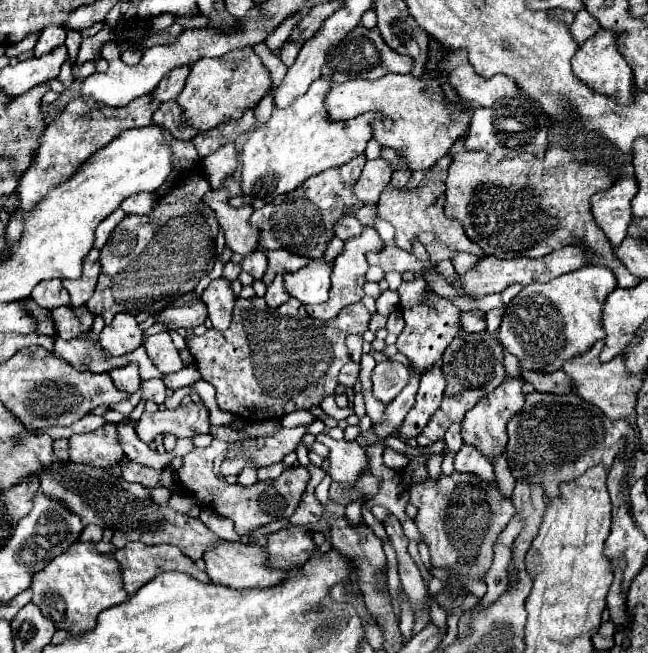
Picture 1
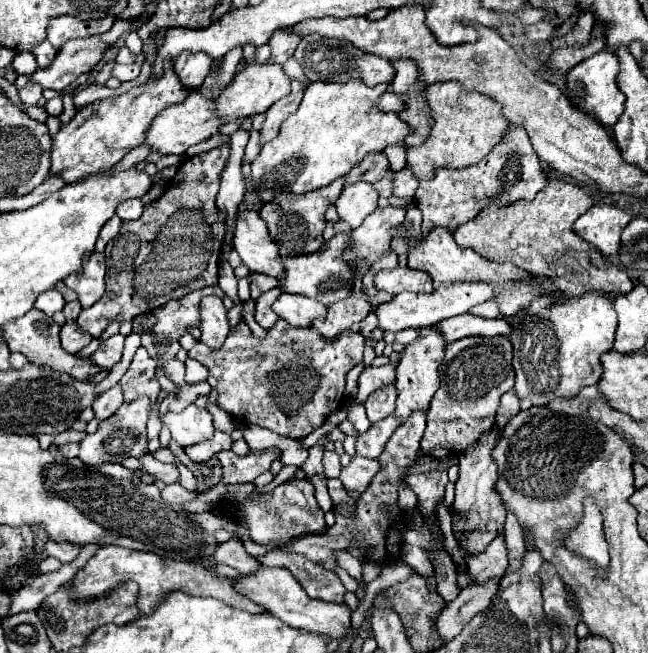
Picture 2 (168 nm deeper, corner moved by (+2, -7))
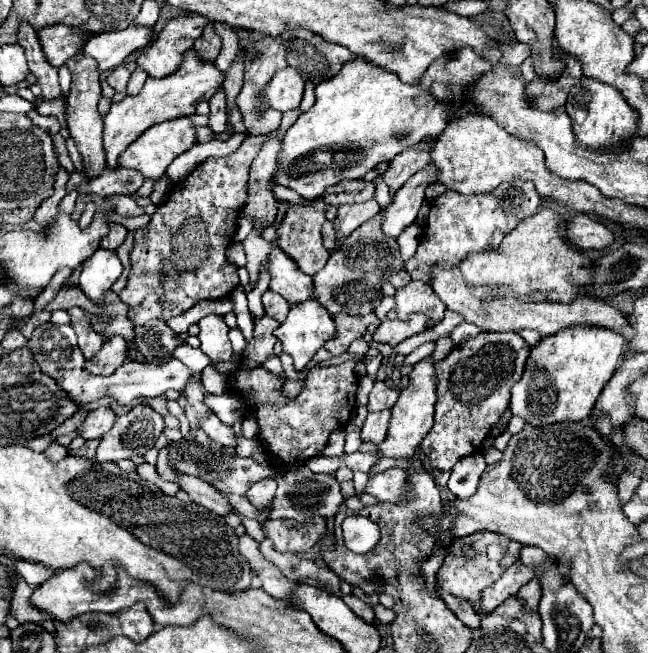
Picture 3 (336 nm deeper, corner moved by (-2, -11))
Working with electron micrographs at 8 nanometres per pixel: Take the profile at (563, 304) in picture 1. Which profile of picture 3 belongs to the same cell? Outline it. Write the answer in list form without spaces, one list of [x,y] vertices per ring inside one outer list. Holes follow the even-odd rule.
[[[564,328],[556,336],[542,338],[530,348],[524,376],[512,388],[510,412],[522,416],[532,426],[554,422],[580,422],[588,418],[602,388],[612,378],[624,352],[624,336],[612,328]]]

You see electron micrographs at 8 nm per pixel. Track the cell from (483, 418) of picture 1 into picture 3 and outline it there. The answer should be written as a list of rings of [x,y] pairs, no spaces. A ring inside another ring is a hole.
[[[476,532],[464,538],[454,538],[452,548],[444,558],[444,564],[438,570],[438,580],[446,592],[470,600],[470,604],[474,604],[476,610],[480,604],[482,590],[494,584],[506,568],[510,568],[514,562],[520,560],[520,548],[522,548],[520,544],[496,532]]]

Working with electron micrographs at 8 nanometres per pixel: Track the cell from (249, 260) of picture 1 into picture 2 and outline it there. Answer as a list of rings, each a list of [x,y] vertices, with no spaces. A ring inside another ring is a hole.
[[[252,274],[252,284],[250,284],[250,292],[252,292],[252,300],[258,300],[258,296],[266,290],[272,288],[280,288],[280,280],[270,278],[270,276],[260,276],[260,274]]]

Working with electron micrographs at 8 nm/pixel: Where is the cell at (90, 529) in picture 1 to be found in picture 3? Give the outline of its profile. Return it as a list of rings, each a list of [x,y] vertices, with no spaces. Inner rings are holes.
[[[16,560],[14,570],[26,578],[28,584],[42,584],[56,572],[52,568],[46,568],[40,562],[26,562],[26,560]]]

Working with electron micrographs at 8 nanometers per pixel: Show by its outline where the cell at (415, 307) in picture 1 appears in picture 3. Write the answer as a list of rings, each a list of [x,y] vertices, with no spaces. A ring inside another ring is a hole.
[[[428,356],[428,358],[420,360],[418,364],[414,364],[414,370],[408,374],[408,386],[400,392],[400,398],[392,408],[392,418],[390,418],[390,428],[388,428],[386,440],[378,446],[382,456],[390,456],[390,458],[414,456],[422,438],[430,432],[430,428],[434,424],[434,404],[436,404],[434,364],[436,364],[436,360],[432,356]]]

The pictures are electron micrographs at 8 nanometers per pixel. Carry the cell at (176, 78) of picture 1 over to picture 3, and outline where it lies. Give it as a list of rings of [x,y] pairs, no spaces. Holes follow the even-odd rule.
[[[212,22],[204,28],[204,34],[194,42],[192,50],[202,62],[214,62],[220,54],[220,36],[216,36]]]

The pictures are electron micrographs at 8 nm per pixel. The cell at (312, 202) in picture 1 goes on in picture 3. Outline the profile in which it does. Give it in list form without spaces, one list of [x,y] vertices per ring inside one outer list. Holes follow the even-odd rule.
[[[322,198],[312,204],[290,204],[286,216],[276,226],[278,246],[298,264],[298,268],[304,274],[310,274],[310,276],[318,272],[330,258],[330,252],[322,246],[322,234],[320,234],[320,228],[326,222],[326,206],[328,204]]]

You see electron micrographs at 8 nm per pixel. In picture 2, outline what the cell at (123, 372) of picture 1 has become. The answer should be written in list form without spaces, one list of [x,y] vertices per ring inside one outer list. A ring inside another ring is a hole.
[[[114,386],[96,398],[92,408],[94,408],[94,414],[98,420],[106,420],[120,408],[120,404],[122,404],[122,390],[120,390],[120,386]]]

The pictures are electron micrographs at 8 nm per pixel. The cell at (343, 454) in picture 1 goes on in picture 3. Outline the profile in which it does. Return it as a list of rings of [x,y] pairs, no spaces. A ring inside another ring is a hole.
[[[390,468],[372,474],[366,484],[366,494],[376,496],[380,502],[396,502],[406,492],[406,472],[402,468]]]

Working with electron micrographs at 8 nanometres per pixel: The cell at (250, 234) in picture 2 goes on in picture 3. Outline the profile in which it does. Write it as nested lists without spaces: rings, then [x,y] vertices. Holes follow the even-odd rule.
[[[270,242],[266,270],[270,274],[270,290],[284,296],[290,304],[312,298],[312,278],[300,272],[292,258],[284,256],[280,246],[274,242]]]

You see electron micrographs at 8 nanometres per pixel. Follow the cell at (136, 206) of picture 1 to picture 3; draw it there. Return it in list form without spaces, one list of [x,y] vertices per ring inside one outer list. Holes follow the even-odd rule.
[[[112,196],[112,204],[120,216],[140,216],[144,210],[134,202],[132,196]]]

